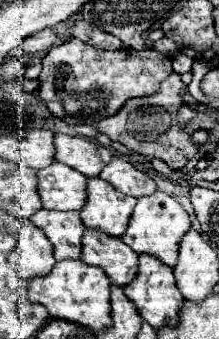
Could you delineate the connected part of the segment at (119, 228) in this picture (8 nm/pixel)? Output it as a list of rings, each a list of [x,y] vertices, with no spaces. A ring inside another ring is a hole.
[[[89,178],[87,182],[87,204],[81,210],[85,228],[101,230],[113,238],[121,238],[127,230],[137,200],[117,192],[101,178]]]

